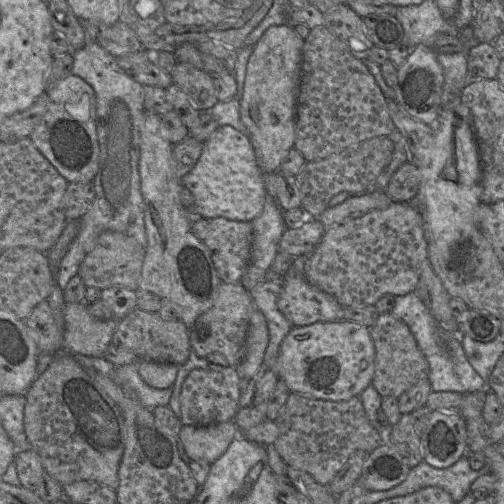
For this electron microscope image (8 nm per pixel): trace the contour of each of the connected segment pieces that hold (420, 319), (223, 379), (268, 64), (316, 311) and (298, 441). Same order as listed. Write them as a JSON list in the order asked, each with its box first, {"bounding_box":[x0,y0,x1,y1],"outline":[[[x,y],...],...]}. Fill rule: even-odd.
[{"bounding_box":[391,293,487,393],"outline":[[[417,293],[396,296],[391,313],[403,320],[414,335],[419,349],[428,362],[429,381],[433,391],[459,393],[486,391],[487,381],[470,365],[460,342],[460,333],[445,333],[440,329],[438,322]]]},{"bounding_box":[180,369,240,426],"outline":[[[194,369],[186,377],[180,394],[181,423],[191,426],[209,426],[234,420],[240,401],[240,376],[236,369]]]},{"bounding_box":[240,24,304,174],"outline":[[[289,24],[269,27],[253,47],[248,60],[243,94],[240,99],[240,117],[247,128],[257,164],[263,174],[275,173],[287,153],[294,148],[295,116],[301,79],[304,39]]]},{"bounding_box":[277,257,343,327],"outline":[[[296,257],[285,273],[277,307],[293,327],[342,320],[343,306],[312,285],[304,273],[306,257]]]},{"bounding_box":[273,392,383,485],"outline":[[[291,392],[275,422],[279,427],[279,436],[273,444],[277,453],[288,466],[308,473],[322,485],[332,482],[355,451],[371,453],[383,444],[359,396],[347,401],[328,401]]]}]

